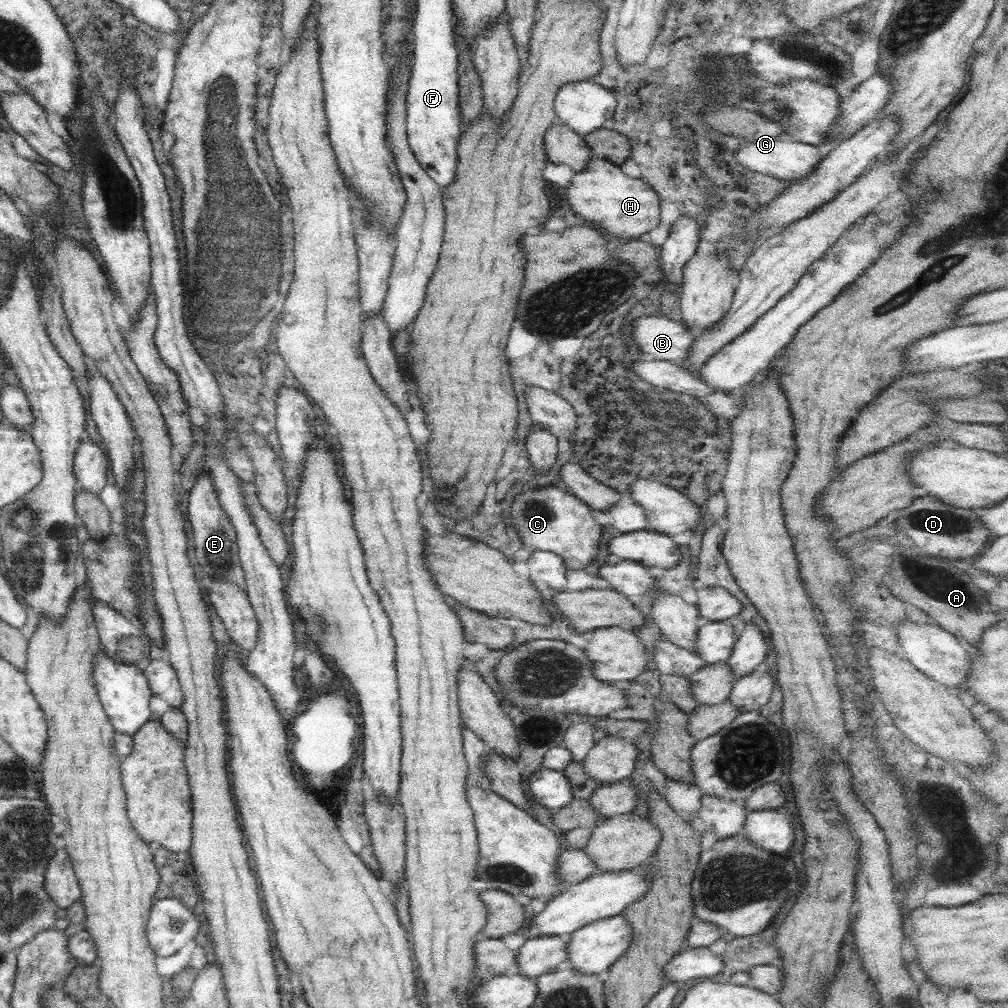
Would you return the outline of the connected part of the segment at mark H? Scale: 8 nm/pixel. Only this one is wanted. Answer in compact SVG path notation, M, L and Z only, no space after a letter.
M601 127L584 135L582 138L589 147L590 158L587 159L585 168L574 173L564 191L571 212L584 220L585 224L597 228L604 235L609 234L612 240L626 241L645 235L658 223L660 206L657 193L652 188L649 188L637 175L633 178L625 176L618 167L629 156L629 140L613 129L607 130Z

